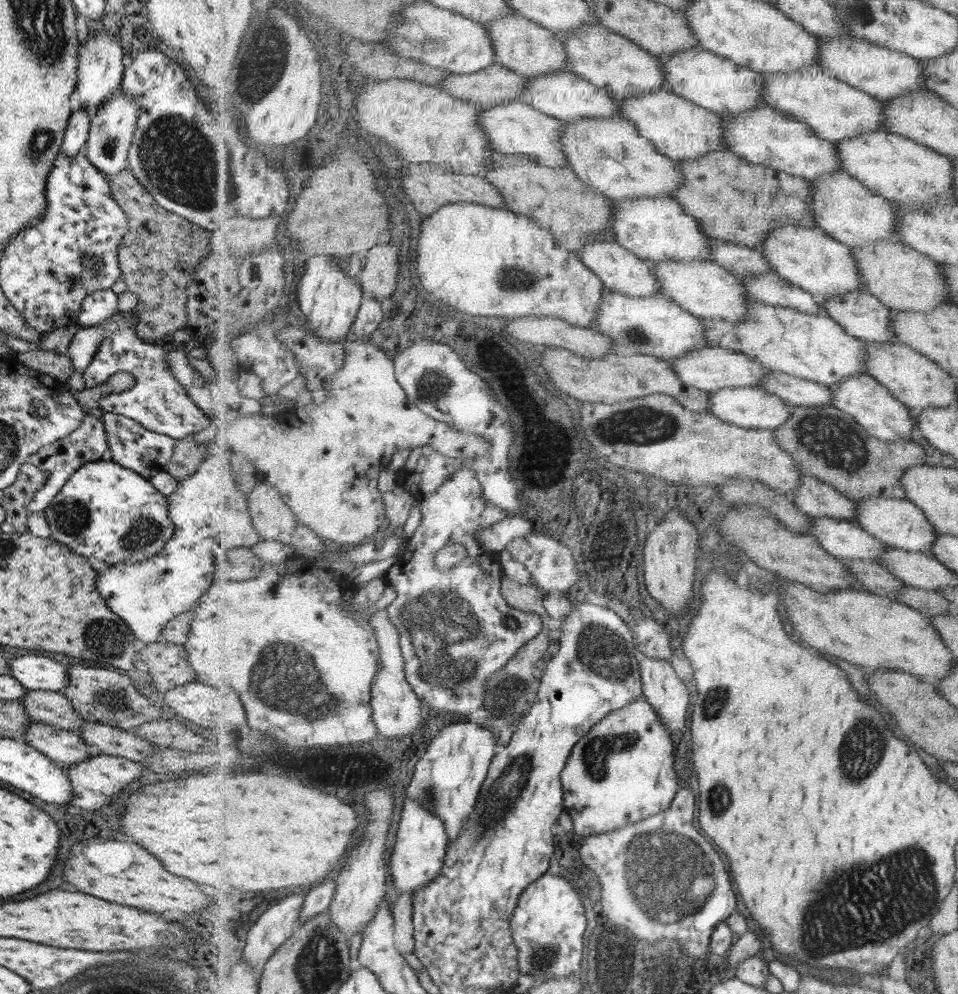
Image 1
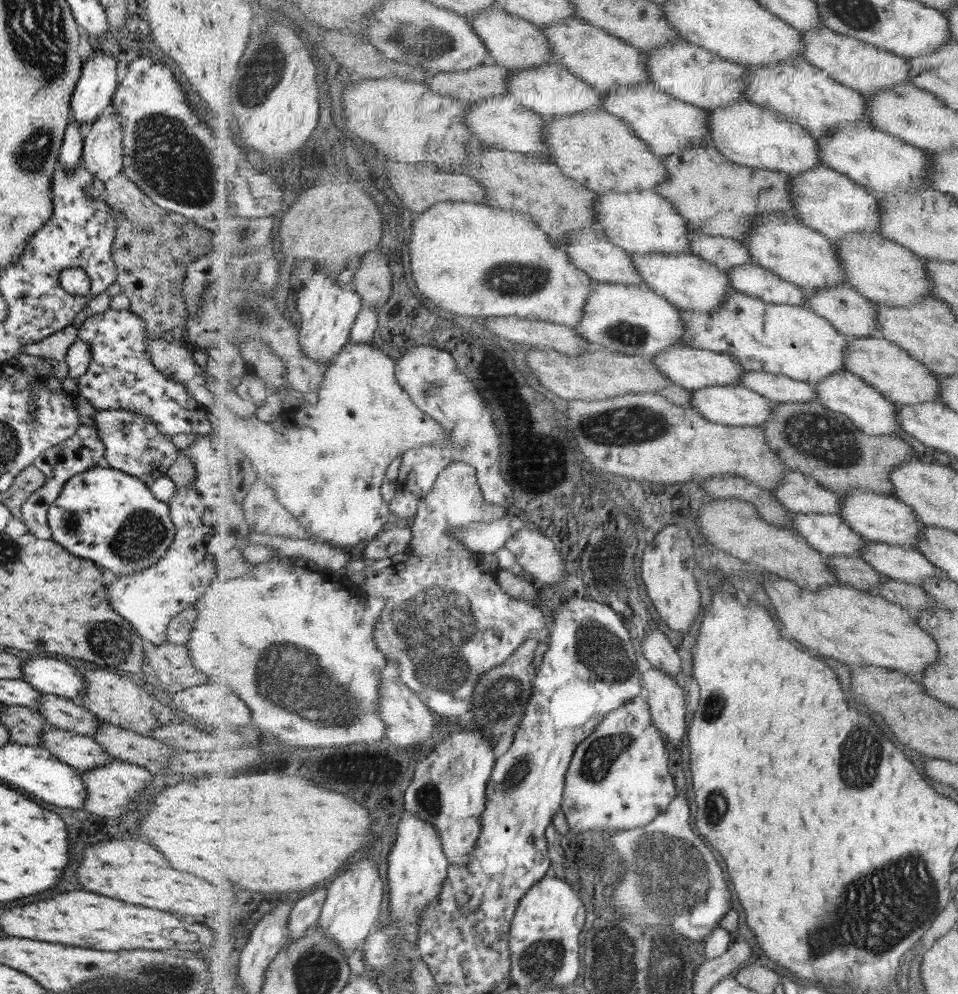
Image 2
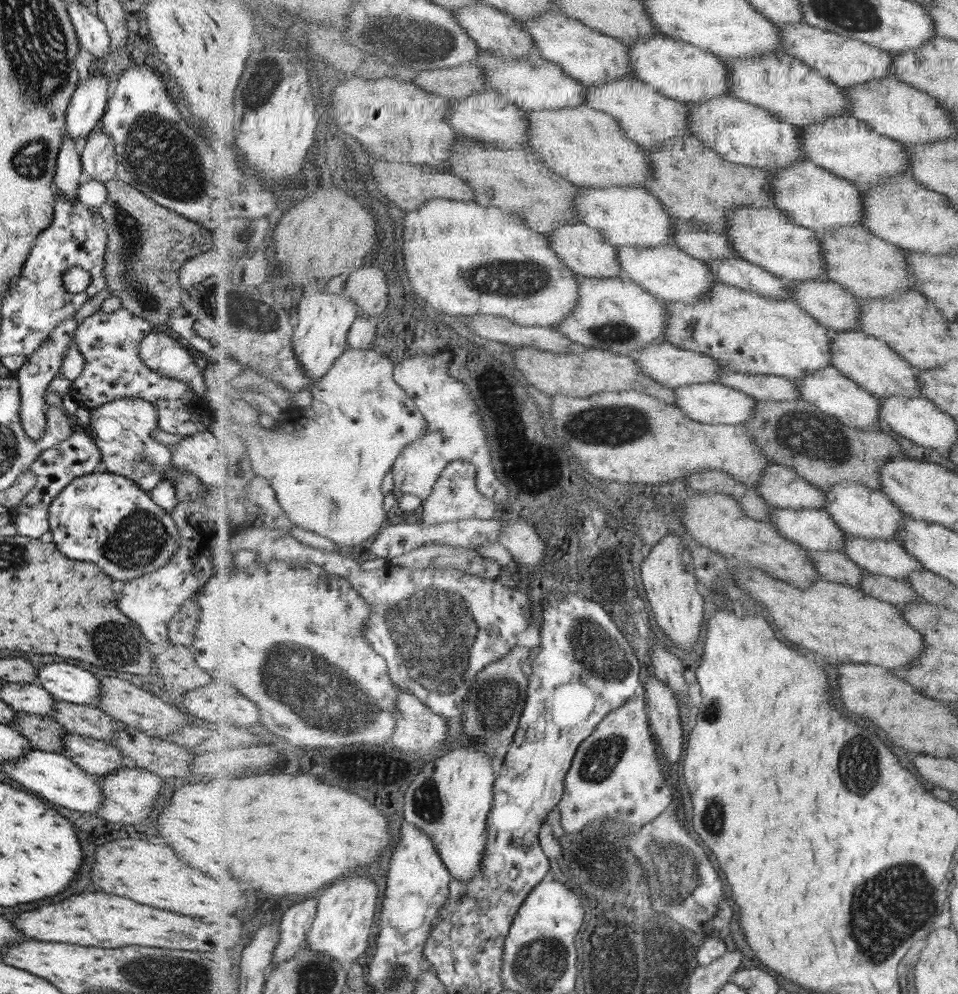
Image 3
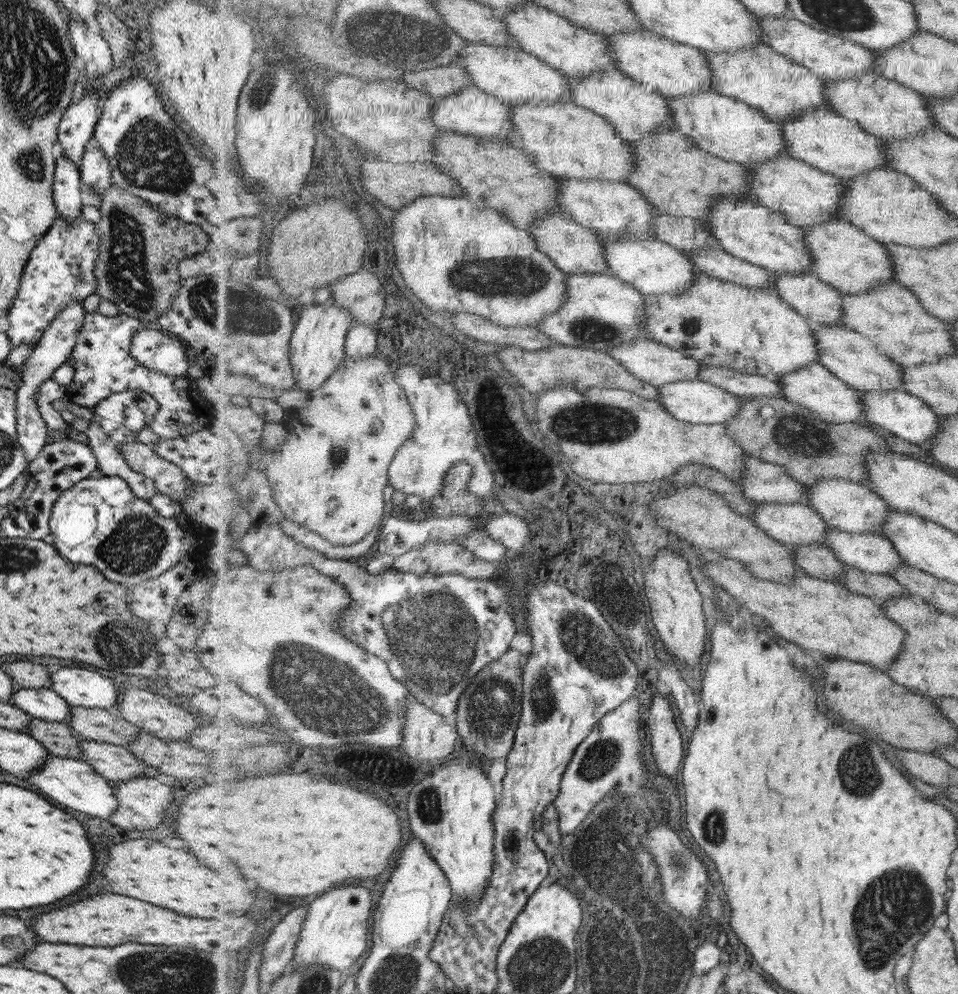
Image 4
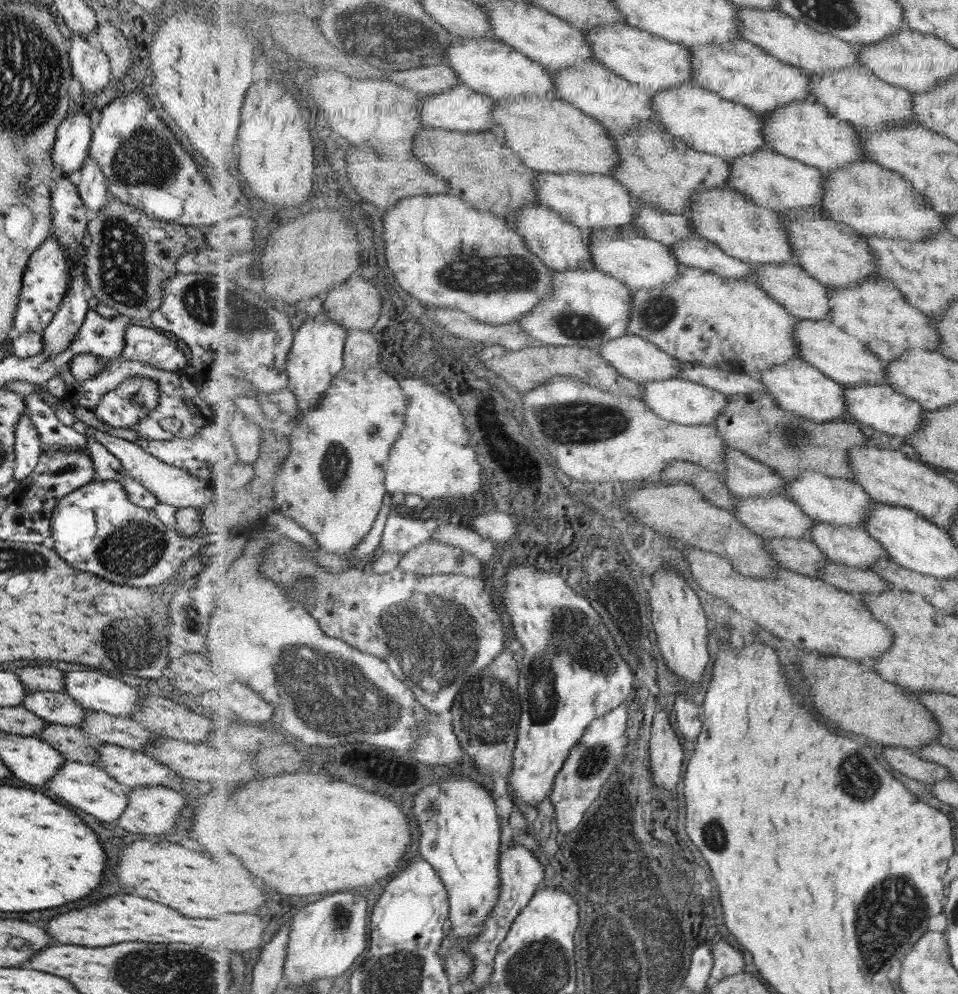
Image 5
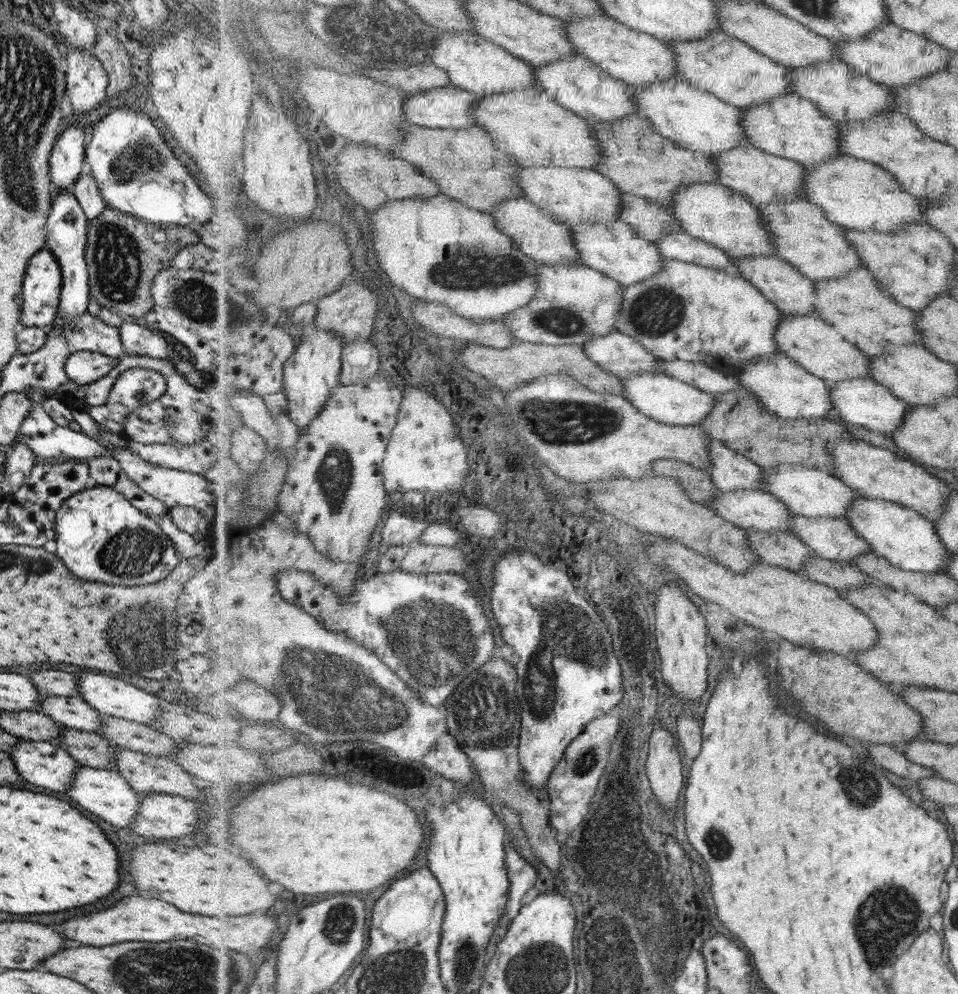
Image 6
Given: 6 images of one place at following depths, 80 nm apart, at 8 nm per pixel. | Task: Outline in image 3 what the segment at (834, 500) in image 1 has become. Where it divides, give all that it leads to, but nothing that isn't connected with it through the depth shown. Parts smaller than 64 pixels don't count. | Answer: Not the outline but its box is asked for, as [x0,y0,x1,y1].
[756,463,825,510]

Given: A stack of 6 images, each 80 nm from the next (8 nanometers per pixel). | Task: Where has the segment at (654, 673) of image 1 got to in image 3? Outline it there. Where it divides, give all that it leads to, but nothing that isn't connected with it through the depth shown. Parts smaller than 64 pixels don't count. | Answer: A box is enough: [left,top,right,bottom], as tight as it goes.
[645,674,683,764]

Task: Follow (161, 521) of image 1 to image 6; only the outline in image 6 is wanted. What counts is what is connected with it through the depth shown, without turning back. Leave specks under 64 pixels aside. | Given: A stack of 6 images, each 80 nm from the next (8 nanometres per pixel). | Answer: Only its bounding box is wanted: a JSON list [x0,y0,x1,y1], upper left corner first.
[54,486,180,586]

